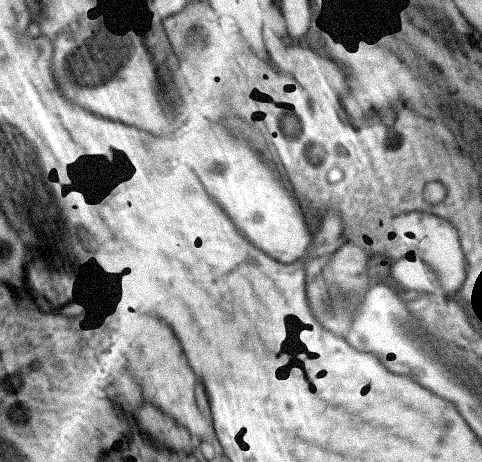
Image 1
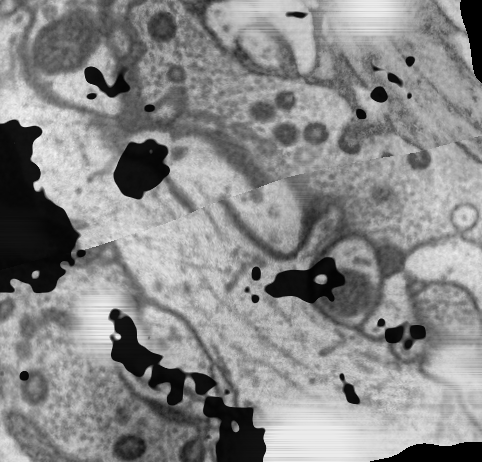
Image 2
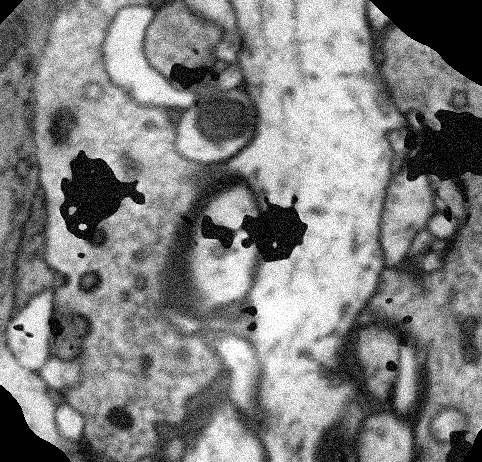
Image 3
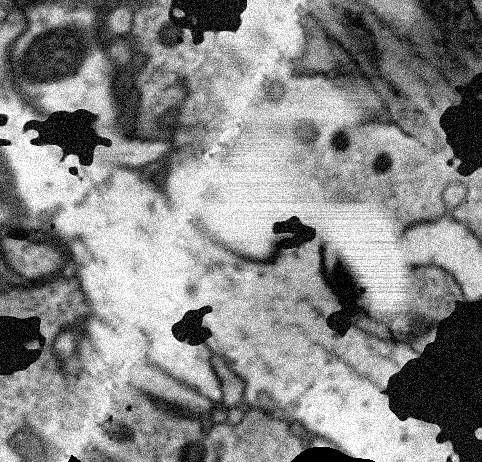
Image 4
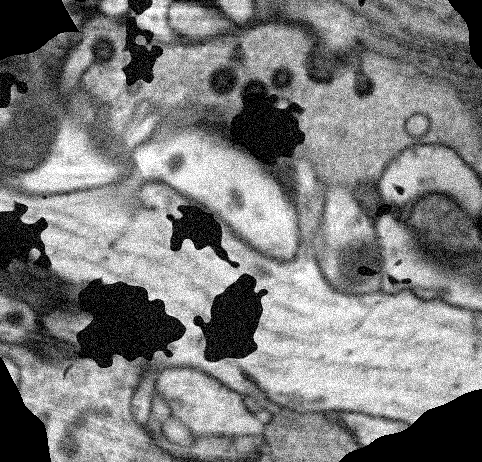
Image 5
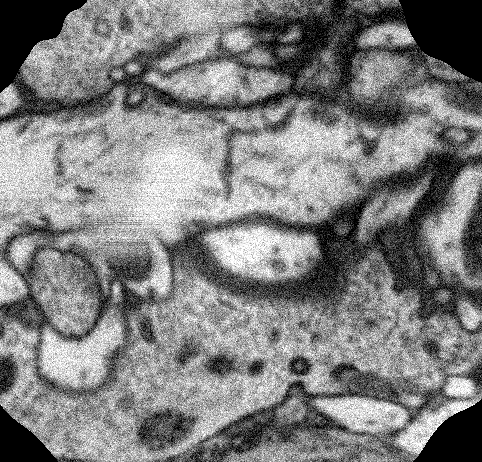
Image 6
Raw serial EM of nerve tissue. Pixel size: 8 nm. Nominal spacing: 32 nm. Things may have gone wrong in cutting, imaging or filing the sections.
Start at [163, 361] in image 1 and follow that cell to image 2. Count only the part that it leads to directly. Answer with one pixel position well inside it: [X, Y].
[183, 362]

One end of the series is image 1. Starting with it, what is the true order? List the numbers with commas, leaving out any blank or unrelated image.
1, 5, 2, 4, 3, 6

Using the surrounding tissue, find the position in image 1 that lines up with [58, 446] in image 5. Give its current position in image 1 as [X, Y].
[1, 380]

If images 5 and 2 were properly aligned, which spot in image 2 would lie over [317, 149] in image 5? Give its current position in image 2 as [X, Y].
[356, 196]

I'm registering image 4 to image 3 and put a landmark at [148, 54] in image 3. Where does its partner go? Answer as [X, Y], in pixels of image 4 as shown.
[440, 270]

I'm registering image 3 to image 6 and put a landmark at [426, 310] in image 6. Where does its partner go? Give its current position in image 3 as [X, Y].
[163, 430]

